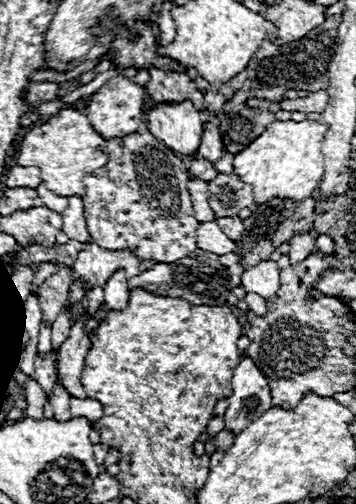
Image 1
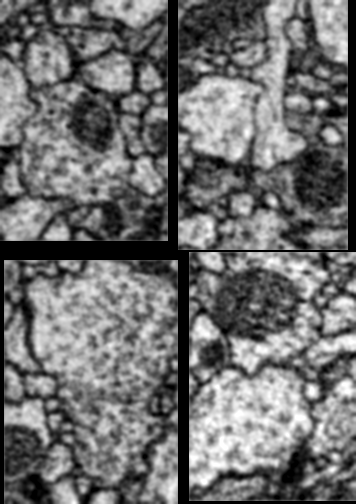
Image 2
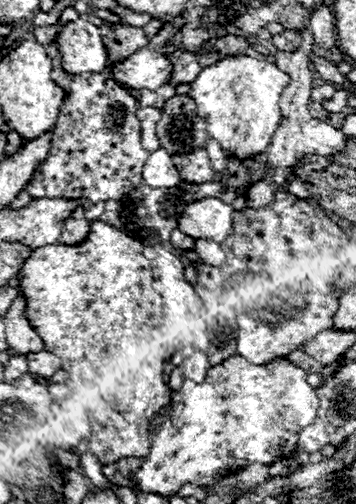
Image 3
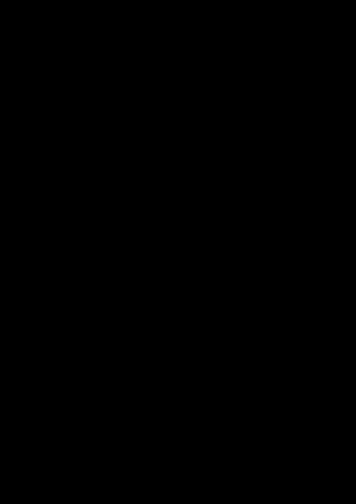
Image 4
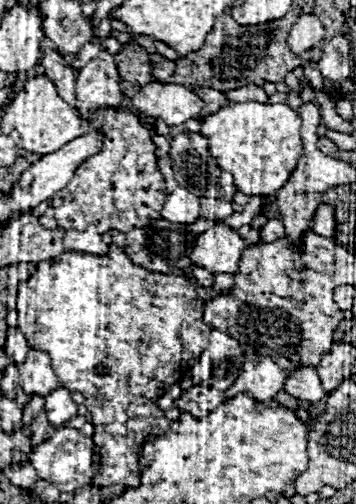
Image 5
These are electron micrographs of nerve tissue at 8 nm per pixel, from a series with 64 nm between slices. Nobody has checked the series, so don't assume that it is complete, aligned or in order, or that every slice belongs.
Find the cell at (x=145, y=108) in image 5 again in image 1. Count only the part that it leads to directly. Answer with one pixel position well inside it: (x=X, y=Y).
(x=183, y=129)

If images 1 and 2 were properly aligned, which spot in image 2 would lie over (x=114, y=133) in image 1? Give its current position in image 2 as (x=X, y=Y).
(x=42, y=83)

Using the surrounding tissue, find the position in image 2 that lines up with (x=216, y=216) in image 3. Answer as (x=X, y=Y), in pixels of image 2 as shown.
(x=201, y=228)

